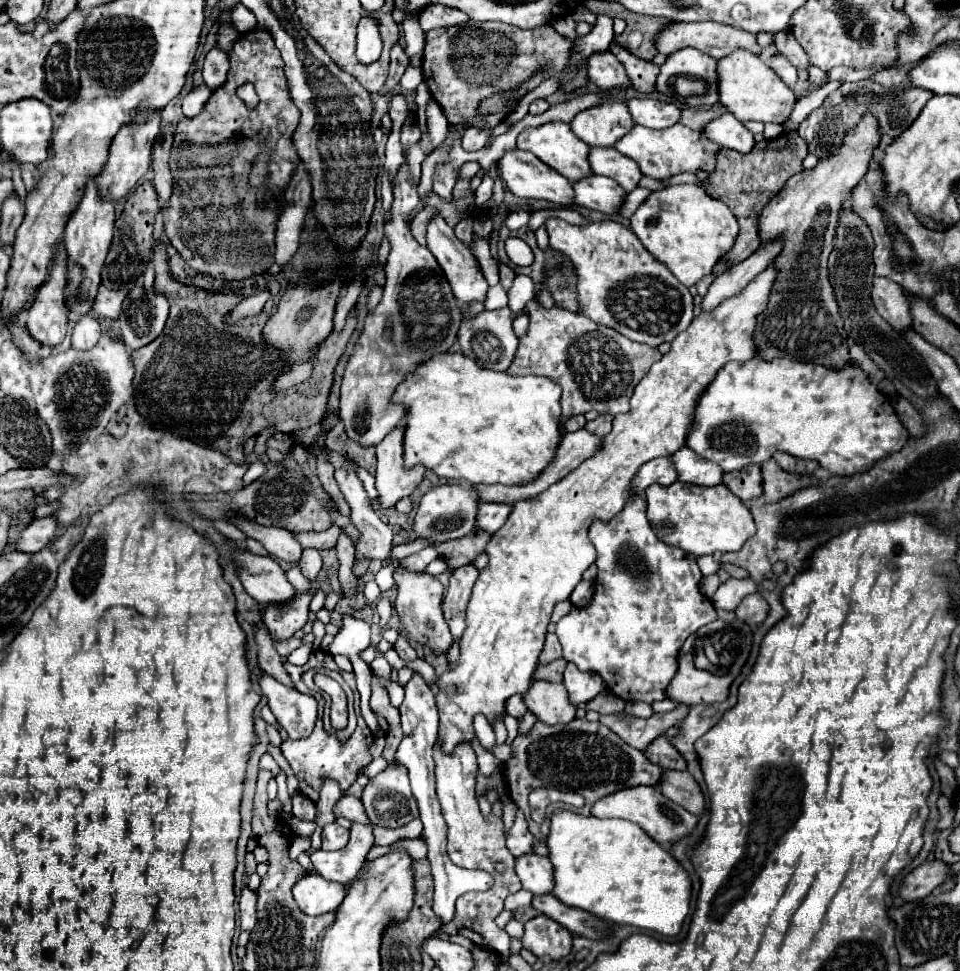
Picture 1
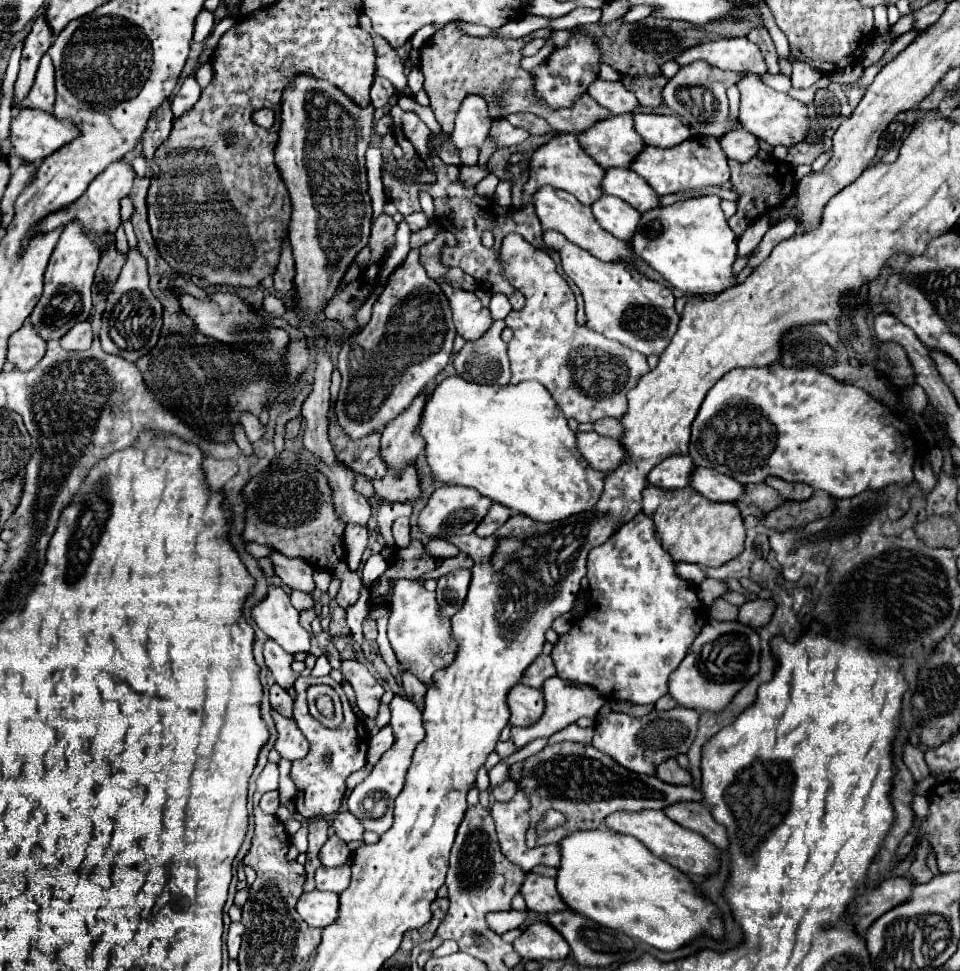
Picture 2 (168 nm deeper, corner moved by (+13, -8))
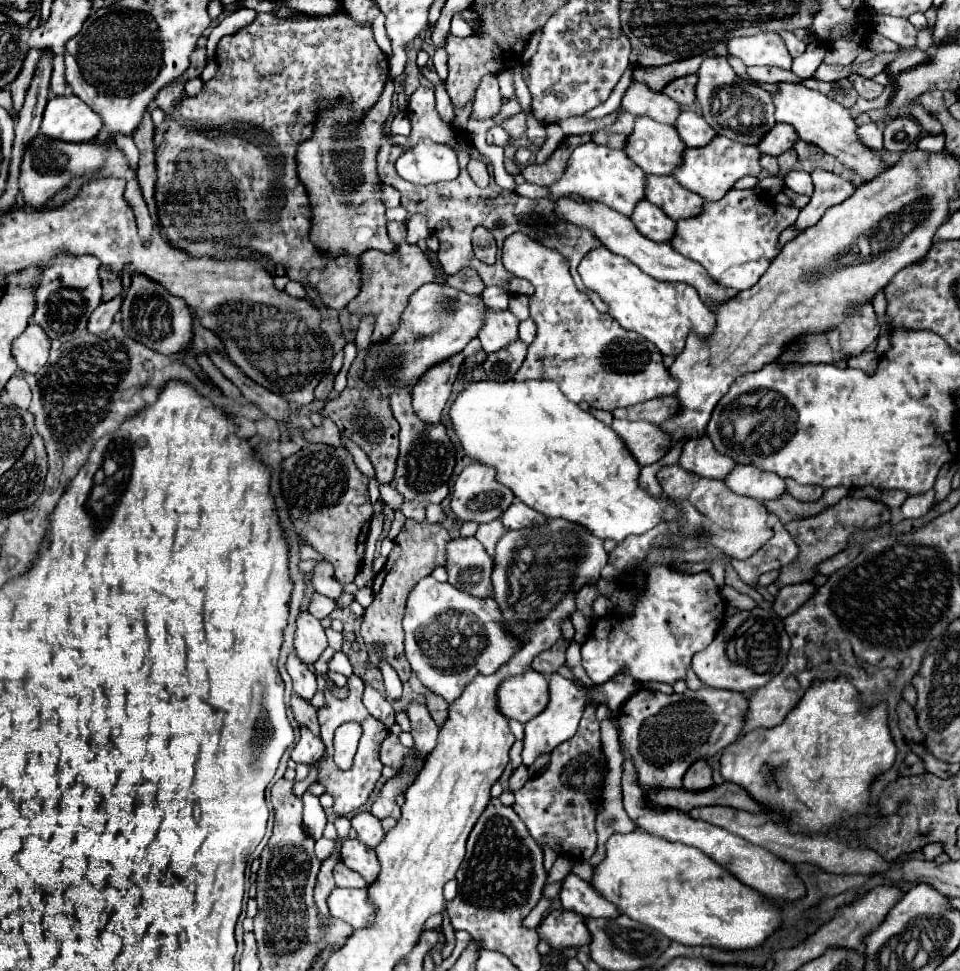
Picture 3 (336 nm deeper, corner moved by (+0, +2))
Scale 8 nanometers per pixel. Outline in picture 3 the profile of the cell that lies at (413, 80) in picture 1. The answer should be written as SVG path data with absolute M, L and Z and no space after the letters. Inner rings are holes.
M411 215L407 221L407 231L409 231L409 241L417 243L419 239L427 239L431 235L427 227L427 219L423 215Z

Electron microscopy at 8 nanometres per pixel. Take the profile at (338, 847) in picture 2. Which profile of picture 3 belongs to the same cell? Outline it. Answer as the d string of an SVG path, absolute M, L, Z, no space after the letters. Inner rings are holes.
M345 839L339 853L341 853L341 861L347 867L361 873L367 883L373 883L373 879L377 877L377 867L379 867L373 849L365 847L357 839Z

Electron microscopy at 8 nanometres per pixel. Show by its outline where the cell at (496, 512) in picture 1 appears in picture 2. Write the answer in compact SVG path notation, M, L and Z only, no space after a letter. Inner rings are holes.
M494 503L488 511L488 515L484 517L484 521L480 521L480 525L476 527L476 533L478 537L490 537L498 527L502 527L510 517L510 511L508 507L500 505L500 503Z

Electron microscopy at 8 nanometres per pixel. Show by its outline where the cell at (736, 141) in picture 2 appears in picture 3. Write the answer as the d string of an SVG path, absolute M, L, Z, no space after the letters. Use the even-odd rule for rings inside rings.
M777 123L763 135L763 139L757 143L757 149L767 155L781 155L787 149L793 149L795 141L797 135L793 135L793 129L785 123Z

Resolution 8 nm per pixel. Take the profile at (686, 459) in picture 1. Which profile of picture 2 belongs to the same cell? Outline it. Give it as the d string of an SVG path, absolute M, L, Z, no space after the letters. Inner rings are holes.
M696 467L692 473L692 489L696 489L700 495L712 499L712 501L726 501L726 503L736 503L744 493L744 485L738 483L736 479L716 473L714 469L704 469Z

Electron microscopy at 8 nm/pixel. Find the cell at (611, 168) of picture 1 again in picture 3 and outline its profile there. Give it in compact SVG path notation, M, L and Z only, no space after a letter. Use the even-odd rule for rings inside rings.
M647 175L645 179L645 197L653 205L661 207L673 221L687 219L689 215L697 215L703 207L703 197L681 187L669 175Z

